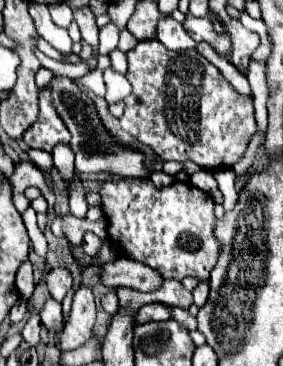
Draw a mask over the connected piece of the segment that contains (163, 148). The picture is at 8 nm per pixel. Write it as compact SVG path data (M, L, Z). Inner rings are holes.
M147 39L139 41L127 59L133 93L125 99L121 127L129 135L151 147L163 161L189 159L209 171L233 167L243 159L257 131L253 97L235 91L223 73L195 49L169 51L157 39Z

